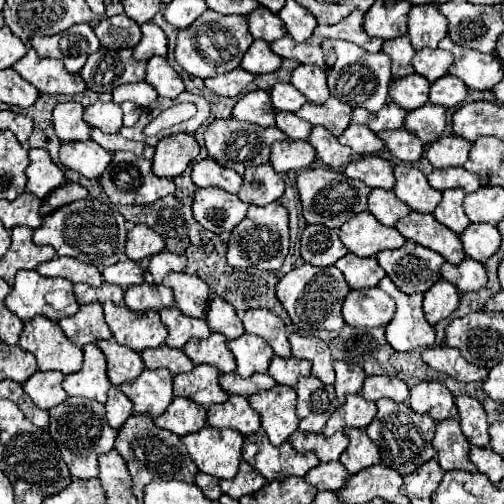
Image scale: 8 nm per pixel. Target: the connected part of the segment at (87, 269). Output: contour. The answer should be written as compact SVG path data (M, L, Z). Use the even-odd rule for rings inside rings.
M54 258L48 262L42 262L36 268L38 274L46 276L46 278L68 278L72 282L86 282L90 286L100 286L102 284L102 274L98 272L96 266L74 260L74 258Z

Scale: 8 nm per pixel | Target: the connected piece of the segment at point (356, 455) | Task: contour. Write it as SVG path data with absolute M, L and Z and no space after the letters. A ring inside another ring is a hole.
M348 428L344 434L350 438L348 448L340 456L340 464L348 470L348 474L356 474L362 468L368 468L372 464L380 464L380 452L376 444L366 436L364 430Z

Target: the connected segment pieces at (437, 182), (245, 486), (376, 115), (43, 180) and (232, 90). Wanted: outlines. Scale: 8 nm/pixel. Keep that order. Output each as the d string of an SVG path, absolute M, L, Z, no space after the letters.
M444 168L444 170L432 170L428 174L430 186L434 190L448 190L448 188L462 188L466 194L472 194L480 188L480 180L476 174L470 174L464 168Z
M244 460L240 462L238 474L232 480L220 480L222 494L234 500L240 500L242 496L260 490L264 484L266 484L266 478L260 472L256 472L252 466L248 466Z
M386 102L378 112L368 112L364 108L356 108L352 114L352 124L364 124L372 132L382 132L382 130L398 130L404 124L406 112L400 110L394 102Z
M30 148L30 164L26 168L28 192L36 194L40 200L46 198L52 190L62 186L64 172L52 162L50 154L40 148Z
M236 68L232 72L208 78L208 80L204 80L204 84L208 90L212 90L218 96L238 96L252 80L254 80L254 74L250 74L242 68Z

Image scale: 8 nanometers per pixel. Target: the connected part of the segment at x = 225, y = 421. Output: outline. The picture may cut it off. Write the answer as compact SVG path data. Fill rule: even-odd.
M230 396L224 404L214 404L208 408L208 424L212 428L232 428L242 436L260 432L260 418L250 408L244 396Z

